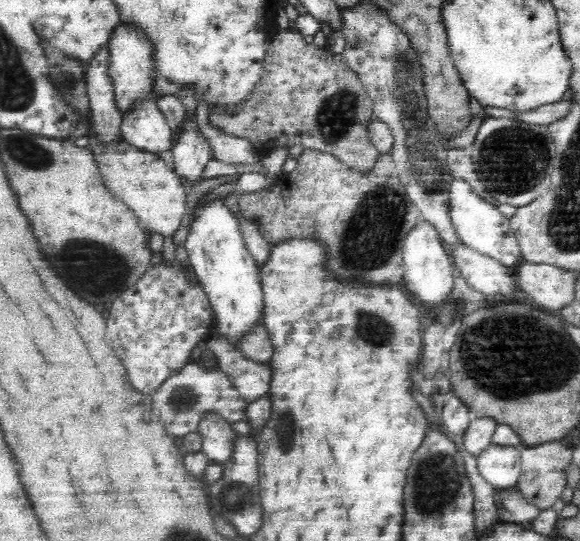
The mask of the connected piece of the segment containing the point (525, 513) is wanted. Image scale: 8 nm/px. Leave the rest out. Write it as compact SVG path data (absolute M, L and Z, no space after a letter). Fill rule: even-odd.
M519 491L495 493L495 506L500 520L515 524L532 521L541 512L538 507L528 503Z

